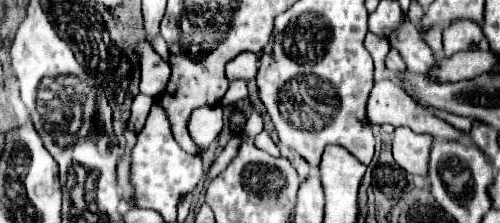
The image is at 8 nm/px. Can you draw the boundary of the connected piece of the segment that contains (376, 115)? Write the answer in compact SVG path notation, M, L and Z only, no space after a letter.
M378 81L374 85L374 89L370 93L370 99L368 99L368 119L370 119L372 125L384 125L384 123L390 123L394 127L402 127L404 125L404 127L412 127L412 131L418 131L418 133L432 133L436 139L444 139L444 141L458 139L462 135L460 131L456 131L446 121L434 117L428 107L420 105L414 97L404 93L392 81Z

